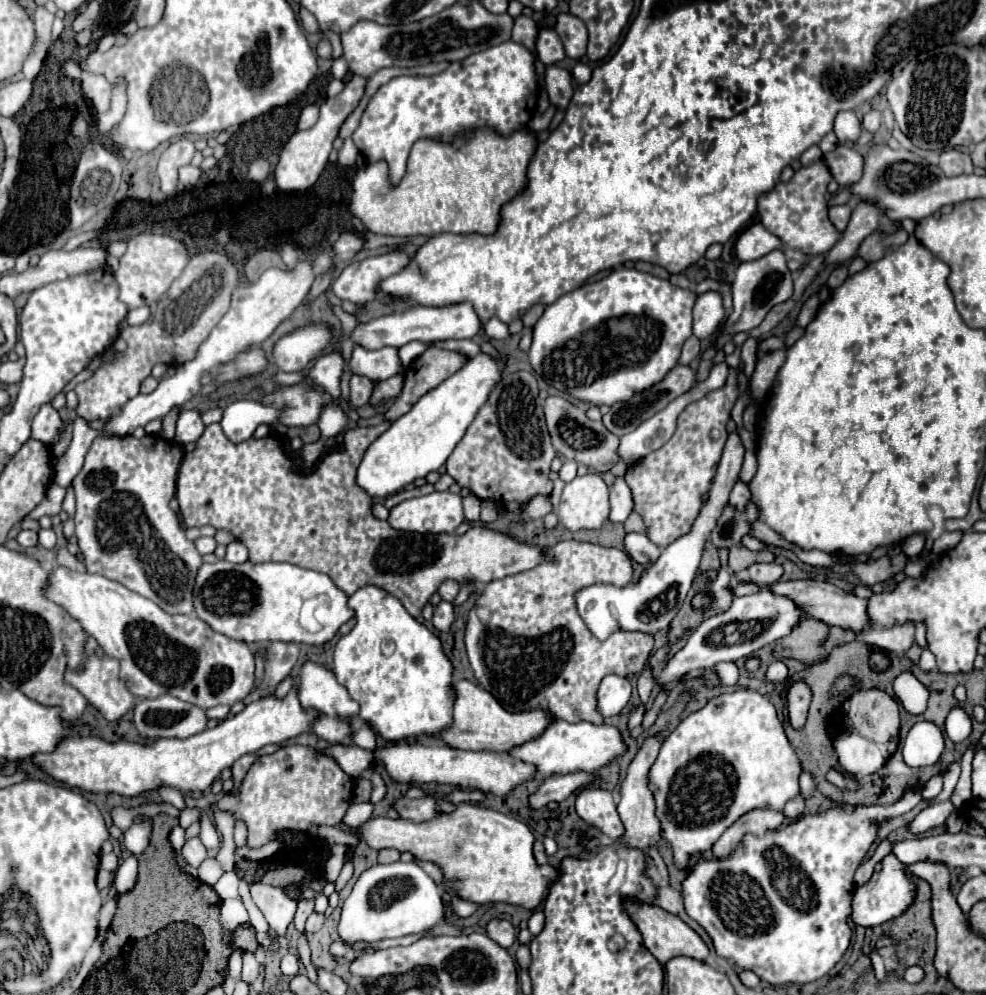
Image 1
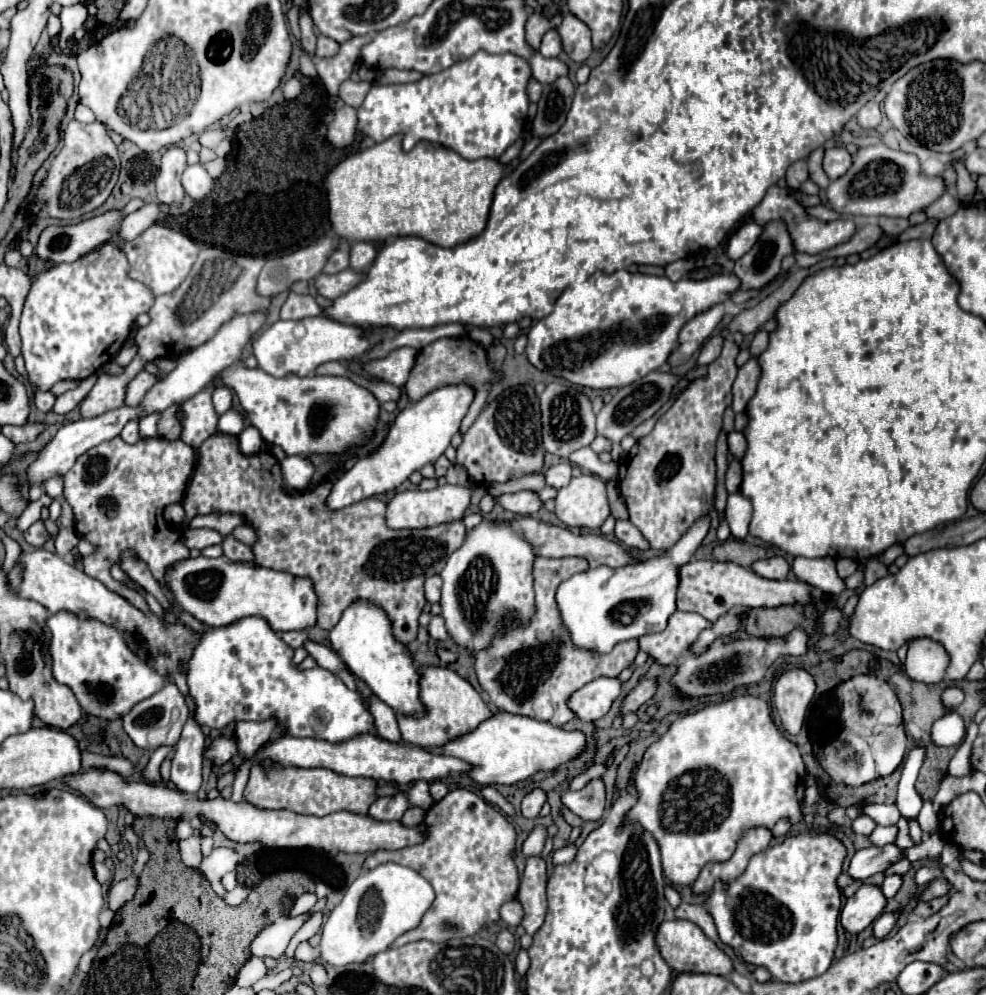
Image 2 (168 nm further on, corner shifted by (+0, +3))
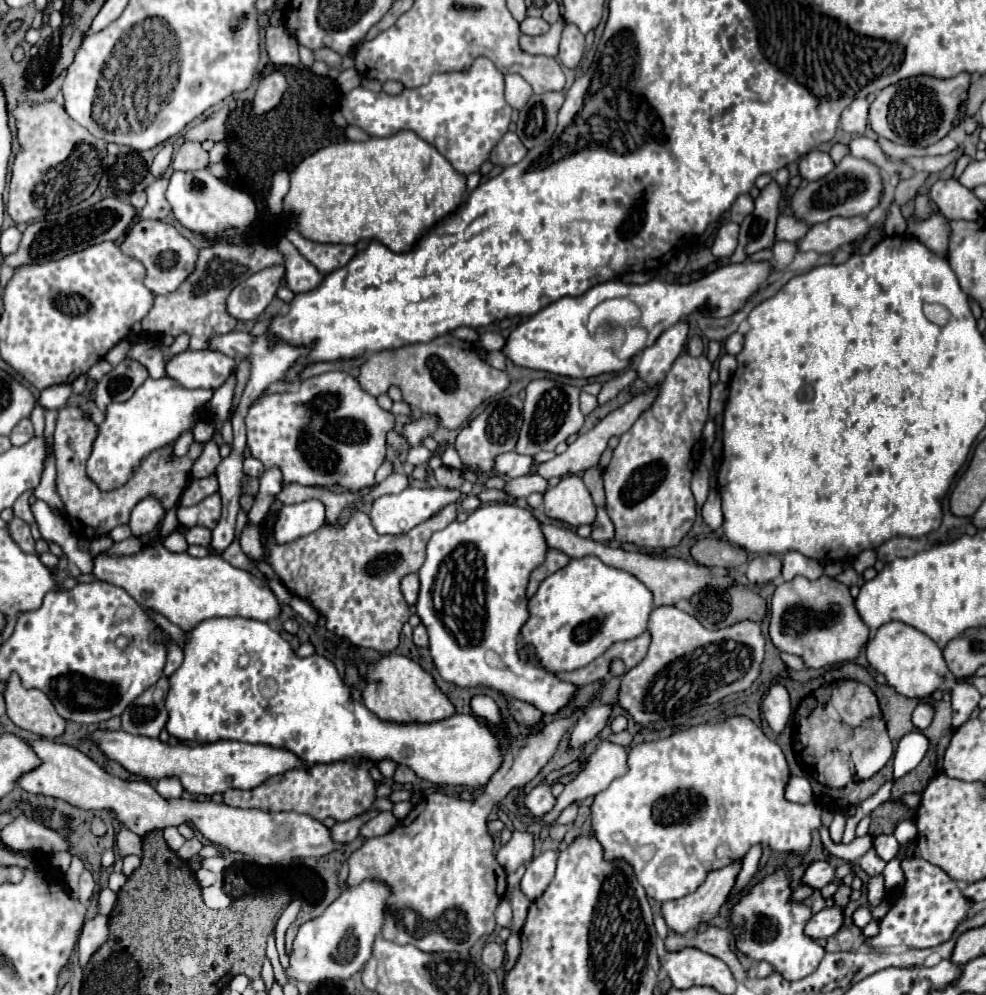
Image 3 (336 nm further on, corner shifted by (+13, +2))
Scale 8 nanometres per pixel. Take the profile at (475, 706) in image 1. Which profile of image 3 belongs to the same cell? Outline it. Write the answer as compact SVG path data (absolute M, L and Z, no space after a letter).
M390 654L368 668L362 696L364 706L384 722L432 724L450 718L456 712L452 700L438 688L434 678L424 668L420 668L420 664L396 654Z

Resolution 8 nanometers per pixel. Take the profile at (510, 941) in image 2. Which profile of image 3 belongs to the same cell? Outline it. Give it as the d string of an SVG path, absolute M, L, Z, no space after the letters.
M488 942L488 944L484 946L484 950L482 950L482 962L484 962L488 968L496 970L498 966L504 964L504 948L502 948L498 942Z

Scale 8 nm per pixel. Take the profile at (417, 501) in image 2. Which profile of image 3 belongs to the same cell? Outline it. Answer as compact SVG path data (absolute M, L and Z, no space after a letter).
M438 486L438 488L406 488L400 494L376 498L372 504L370 518L372 518L372 524L378 534L402 534L402 532L410 532L420 522L426 522L428 518L432 518L434 514L444 510L448 504L454 504L458 498L460 498L458 490L448 490L442 486Z

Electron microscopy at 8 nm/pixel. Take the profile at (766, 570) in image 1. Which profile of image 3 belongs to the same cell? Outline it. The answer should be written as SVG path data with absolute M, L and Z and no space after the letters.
M760 554L746 566L746 578L752 584L766 584L780 576L782 562L778 556L772 554Z

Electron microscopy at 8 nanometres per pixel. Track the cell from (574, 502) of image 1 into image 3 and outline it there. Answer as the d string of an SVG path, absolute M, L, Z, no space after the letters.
M564 476L554 488L546 490L544 514L570 526L582 526L596 520L596 506L580 476Z

